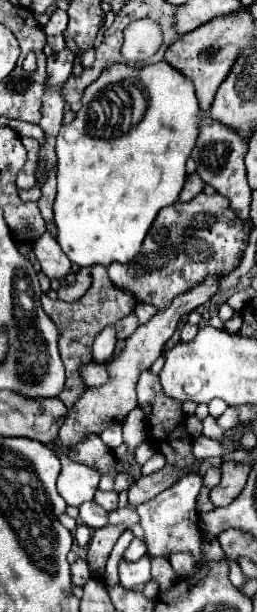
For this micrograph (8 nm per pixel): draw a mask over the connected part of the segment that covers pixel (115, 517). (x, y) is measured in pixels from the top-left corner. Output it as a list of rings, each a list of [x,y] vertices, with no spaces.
[[[111,511],[109,513],[109,523],[111,525],[117,525],[117,523],[123,523],[127,529],[135,523],[139,523],[139,517],[137,517],[137,511]]]

